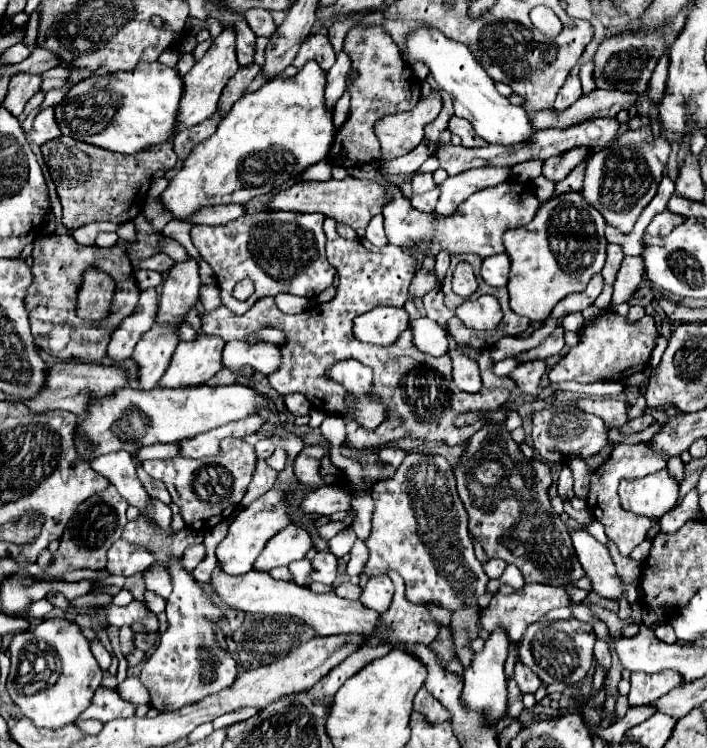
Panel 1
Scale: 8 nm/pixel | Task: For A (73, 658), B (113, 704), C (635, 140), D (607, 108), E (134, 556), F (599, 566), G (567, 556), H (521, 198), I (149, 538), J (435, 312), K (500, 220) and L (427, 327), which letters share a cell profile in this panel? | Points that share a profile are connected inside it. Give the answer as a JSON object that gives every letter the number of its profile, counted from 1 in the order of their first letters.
{"A":1,"B":2,"C":3,"D":4,"E":5,"F":6,"G":7,"H":8,"I":9,"J":10,"K":8,"L":11}

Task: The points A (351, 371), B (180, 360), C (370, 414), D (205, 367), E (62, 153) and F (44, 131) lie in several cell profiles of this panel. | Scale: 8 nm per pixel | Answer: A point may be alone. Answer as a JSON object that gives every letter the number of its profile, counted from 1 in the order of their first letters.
{"A":1,"B":2,"C":1,"D":2,"E":3,"F":4}

